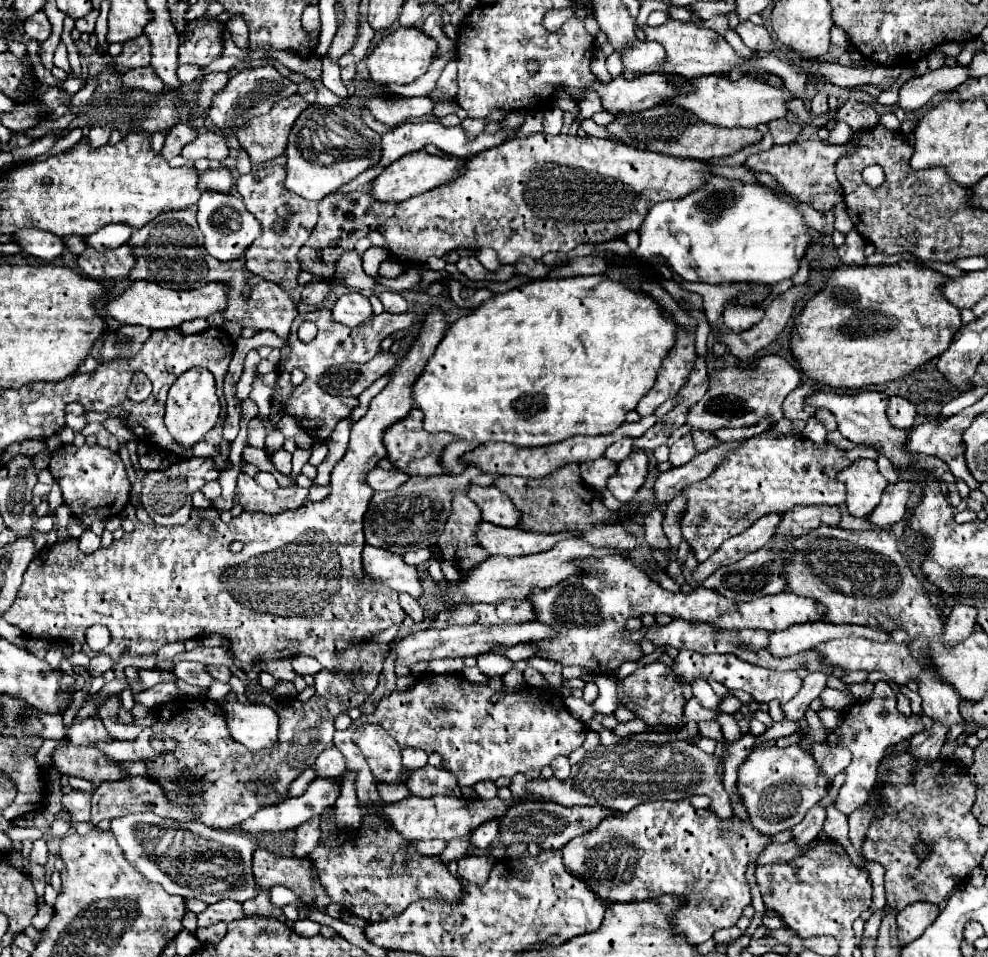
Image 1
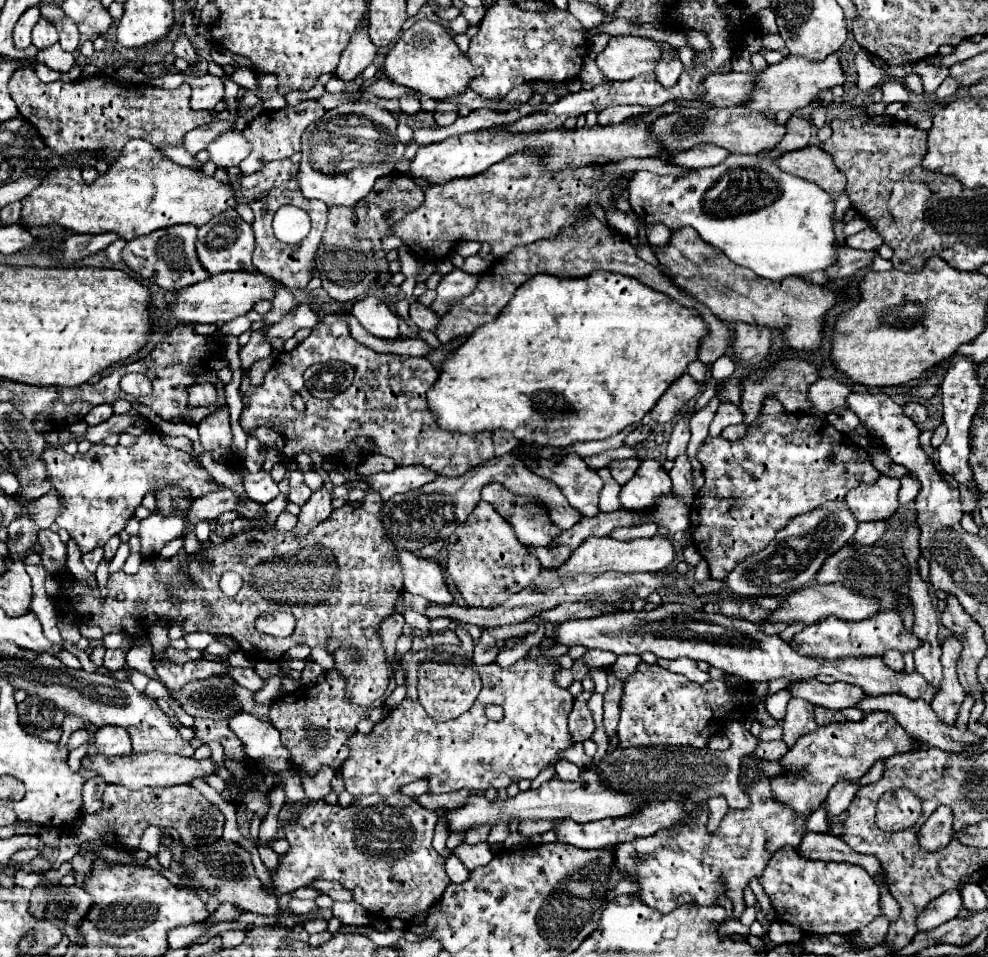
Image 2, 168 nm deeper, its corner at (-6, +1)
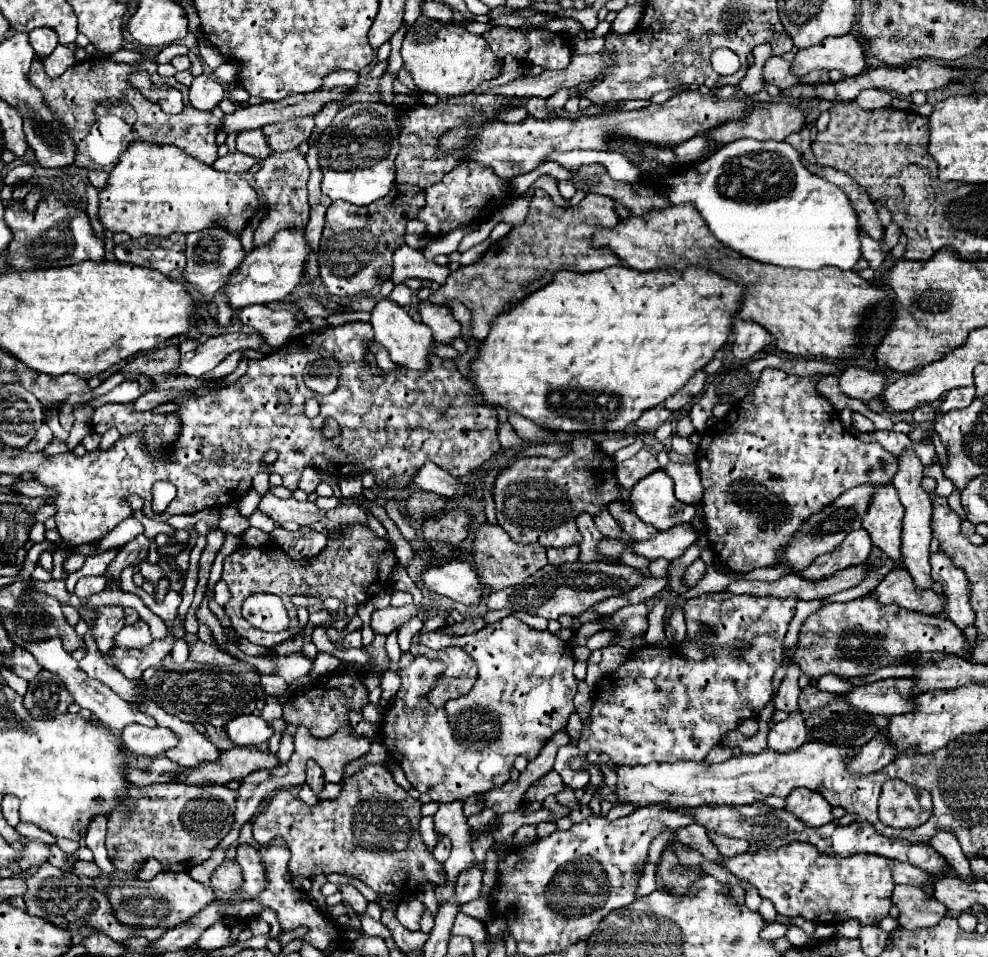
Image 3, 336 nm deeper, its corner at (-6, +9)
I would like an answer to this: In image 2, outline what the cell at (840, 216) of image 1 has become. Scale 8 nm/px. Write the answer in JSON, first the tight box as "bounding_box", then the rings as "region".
{"bounding_box":[846,226,884,250],"region":[[[868,226],[866,230],[862,230],[862,232],[854,234],[854,236],[848,236],[846,242],[848,242],[850,248],[858,248],[858,250],[876,250],[876,248],[880,248],[880,246],[884,244],[884,238],[882,238],[872,226]]]}

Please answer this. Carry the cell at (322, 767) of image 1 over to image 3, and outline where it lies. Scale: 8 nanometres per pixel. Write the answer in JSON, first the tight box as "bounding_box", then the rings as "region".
{"bounding_box":[306,760,324,796],"region":[[[308,760],[306,762],[306,784],[314,790],[314,794],[318,796],[324,788],[324,776],[322,776],[322,770],[320,766],[314,762],[314,760]]]}

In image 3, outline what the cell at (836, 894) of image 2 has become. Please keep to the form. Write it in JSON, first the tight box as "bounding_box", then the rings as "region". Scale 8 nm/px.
{"bounding_box":[724,842,892,924],"region":[[[792,842],[780,850],[758,850],[754,856],[740,854],[726,858],[724,866],[738,876],[754,884],[762,898],[774,902],[778,914],[796,918],[802,916],[814,924],[842,924],[850,918],[862,924],[876,924],[888,916],[892,902],[892,872],[888,872],[888,860],[876,854],[854,854],[848,858],[828,856],[816,852],[812,844]]]}

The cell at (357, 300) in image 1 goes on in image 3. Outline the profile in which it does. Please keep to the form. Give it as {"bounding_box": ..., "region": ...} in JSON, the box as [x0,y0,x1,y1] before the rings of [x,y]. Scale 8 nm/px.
{"bounding_box":[370,298,434,370],"region":[[[388,298],[378,300],[376,306],[370,312],[370,324],[374,328],[374,340],[388,350],[392,362],[396,362],[400,366],[408,366],[412,370],[426,368],[428,366],[428,360],[426,358],[428,358],[428,354],[432,354],[430,344],[434,342],[432,332],[430,332],[430,328],[426,324],[416,324],[406,314],[406,310],[402,306],[398,306],[396,302],[392,302]]]}

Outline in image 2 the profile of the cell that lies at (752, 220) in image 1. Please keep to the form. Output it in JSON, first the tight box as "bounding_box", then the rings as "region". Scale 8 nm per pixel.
{"bounding_box":[630,150,838,280],"region":[[[776,150],[764,158],[758,154],[730,154],[722,164],[702,168],[686,176],[662,176],[644,170],[636,172],[630,180],[630,206],[644,224],[662,222],[670,230],[692,226],[706,244],[720,248],[734,264],[750,268],[754,274],[768,280],[826,270],[838,260],[838,246],[834,244],[834,200],[814,182],[782,172],[776,164],[780,154],[782,152]]]}

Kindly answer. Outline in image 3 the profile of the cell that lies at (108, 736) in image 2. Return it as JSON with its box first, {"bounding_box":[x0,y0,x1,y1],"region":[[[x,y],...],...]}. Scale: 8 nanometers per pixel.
{"bounding_box":[118,724,176,758],"region":[[[128,724],[118,738],[128,752],[152,758],[176,746],[176,736],[168,728],[148,728],[142,724]]]}

